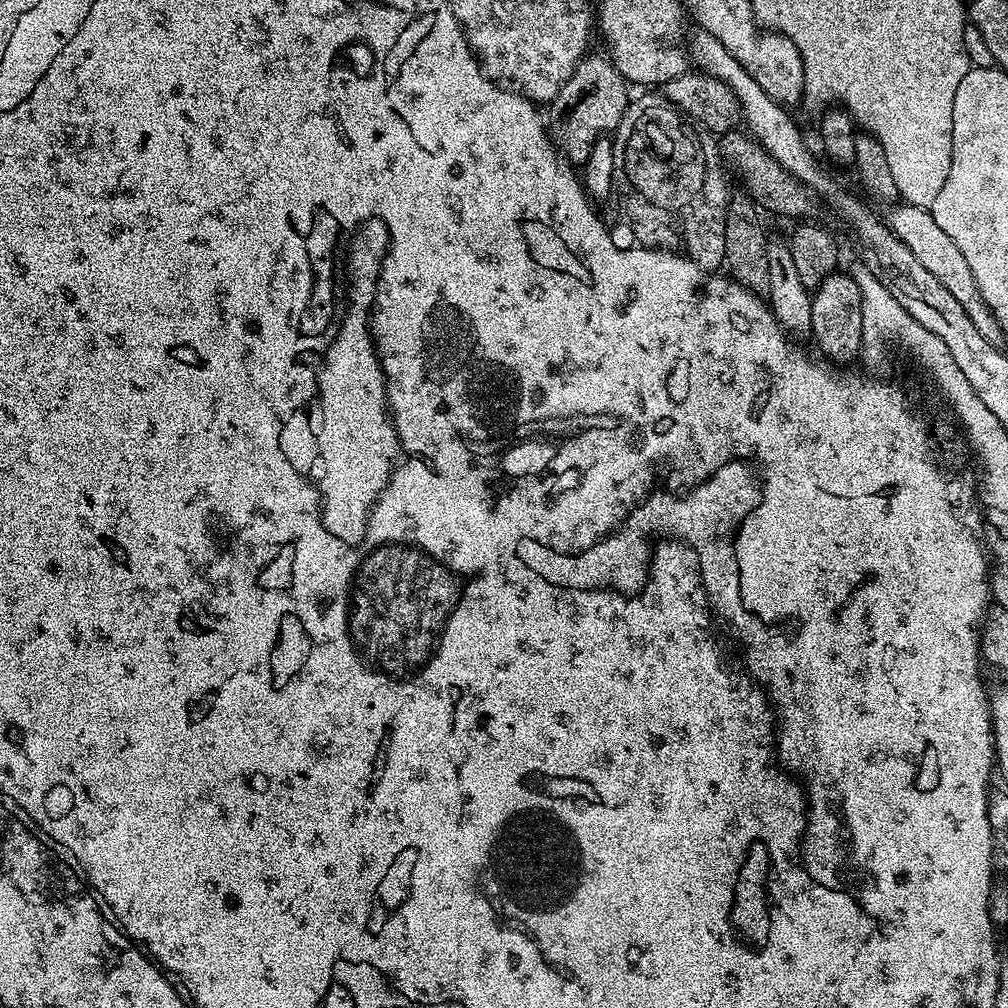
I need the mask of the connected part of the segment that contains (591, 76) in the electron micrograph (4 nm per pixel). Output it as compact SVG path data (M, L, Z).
M604 54L592 55L585 55L572 77L550 102L550 135L557 149L576 166L583 166L588 161L596 140L615 133L630 103L630 85L612 65L611 59Z

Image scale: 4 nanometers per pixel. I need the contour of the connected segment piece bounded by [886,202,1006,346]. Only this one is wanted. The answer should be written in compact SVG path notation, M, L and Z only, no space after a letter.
M900 202L892 207L896 206L897 208L890 209L888 216L886 215L886 223L892 233L908 247L914 258L918 258L918 262L922 262L922 266L926 266L926 270L930 270L930 274L934 274L934 278L938 278L938 282L942 282L942 286L946 286L946 290L950 290L950 294L954 294L954 298L958 298L962 310L966 310L966 318L974 322L974 330L978 330L978 334L982 334L986 342L997 346L1003 345L1006 337L997 326L994 314L986 306L974 282L970 264L966 262L966 258L962 258L962 250L954 246L954 238L950 238L950 234L946 234L946 230L942 230L942 226L934 222L929 209L919 208L907 202Z

